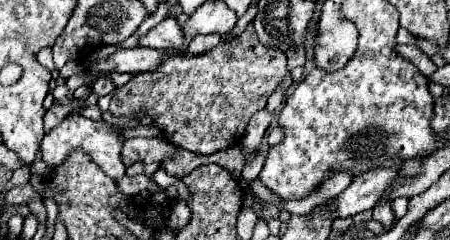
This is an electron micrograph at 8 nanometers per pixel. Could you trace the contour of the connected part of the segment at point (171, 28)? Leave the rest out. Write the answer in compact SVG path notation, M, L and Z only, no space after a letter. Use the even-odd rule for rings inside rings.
M164 19L154 29L138 39L138 47L152 47L152 49L172 49L182 45L182 29L174 19Z

